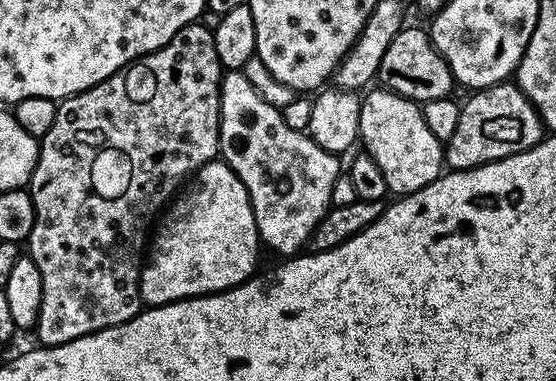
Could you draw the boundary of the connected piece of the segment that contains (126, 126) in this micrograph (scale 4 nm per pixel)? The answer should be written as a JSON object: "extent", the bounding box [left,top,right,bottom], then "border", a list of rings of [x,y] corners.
{"extent":[27,21,223,347],"border":[[[198,21],[188,23],[183,29],[179,29],[179,33],[175,33],[175,37],[171,37],[171,41],[167,41],[167,45],[163,45],[149,55],[142,55],[141,58],[134,59],[129,66],[116,71],[114,75],[107,77],[99,85],[78,95],[70,95],[69,98],[60,100],[51,129],[47,129],[47,133],[39,141],[37,164],[27,184],[28,193],[35,205],[35,225],[27,240],[27,255],[28,258],[35,261],[35,265],[39,265],[39,277],[43,277],[43,301],[35,324],[36,342],[40,346],[58,347],[84,335],[90,335],[108,327],[117,327],[120,323],[131,321],[135,316],[141,314],[143,310],[141,268],[143,256],[147,251],[147,236],[159,212],[178,194],[182,184],[203,164],[218,158],[221,142],[222,74],[223,68],[219,61],[219,53],[215,53],[215,37],[212,31],[205,27],[204,22]]]}

